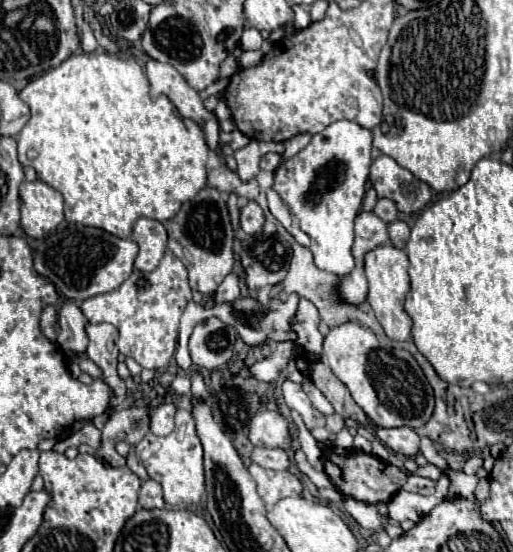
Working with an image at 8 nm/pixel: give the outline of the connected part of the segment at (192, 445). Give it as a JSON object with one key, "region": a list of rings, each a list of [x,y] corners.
{"region":[[[178,410],[176,428],[164,438],[144,438],[136,446],[138,462],[146,468],[148,476],[156,480],[164,490],[164,500],[176,508],[188,508],[198,504],[204,494],[204,464],[202,464],[202,444],[196,434],[194,418],[190,410]]]}

